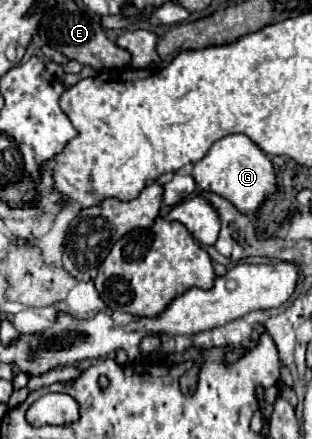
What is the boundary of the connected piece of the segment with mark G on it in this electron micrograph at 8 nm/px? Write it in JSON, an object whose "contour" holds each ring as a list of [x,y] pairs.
{"contour":[[[230,134],[220,138],[208,154],[194,164],[192,178],[196,180],[196,186],[206,192],[220,194],[228,202],[232,202],[240,214],[256,214],[260,206],[276,194],[278,180],[274,174],[274,164],[270,158],[244,134]]]}

